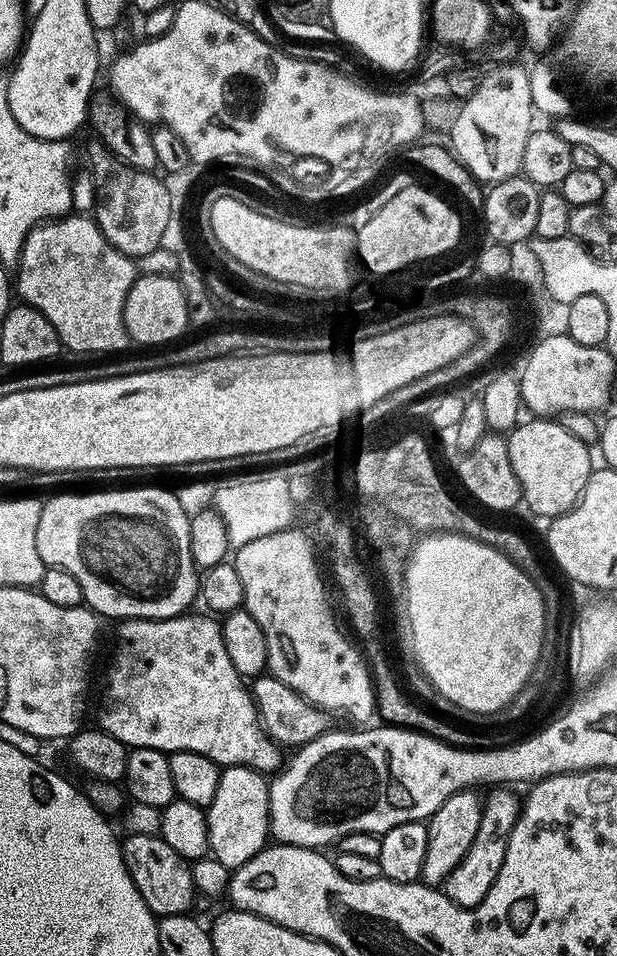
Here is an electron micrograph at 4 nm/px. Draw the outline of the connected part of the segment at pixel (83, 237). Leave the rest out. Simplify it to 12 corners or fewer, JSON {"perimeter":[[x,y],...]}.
{"perimeter":[[87,215],[37,224],[14,272],[72,352],[130,344],[137,261]]}

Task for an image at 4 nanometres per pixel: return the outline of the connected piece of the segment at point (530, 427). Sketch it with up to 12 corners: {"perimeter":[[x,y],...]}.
{"perimeter":[[555,419],[506,436],[523,503],[562,516],[594,471]]}

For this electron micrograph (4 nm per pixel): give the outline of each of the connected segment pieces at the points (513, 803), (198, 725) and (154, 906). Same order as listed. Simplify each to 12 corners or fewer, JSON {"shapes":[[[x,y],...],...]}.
{"shapes":[[[511,787],[483,797],[474,846],[442,885],[476,908],[498,878],[522,800]],[[208,614],[126,620],[98,727],[279,772]],[[130,834],[123,860],[158,918],[196,899],[189,863],[160,836]]]}

